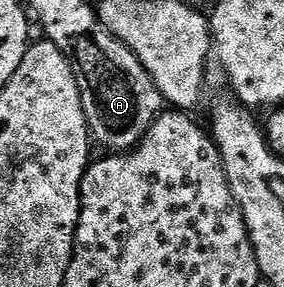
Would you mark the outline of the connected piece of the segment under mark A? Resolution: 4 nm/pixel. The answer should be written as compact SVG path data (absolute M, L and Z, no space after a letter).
M101 24L96 26L96 31L92 35L80 35L80 39L89 39L88 43L72 43L70 58L74 64L78 89L82 97L82 109L86 113L88 130L91 138L96 139L105 147L108 153L127 153L133 147L137 147L146 133L154 125L156 116L165 110L166 104L158 85L146 73L146 69L138 57L125 43L119 43L112 34L109 33Z

